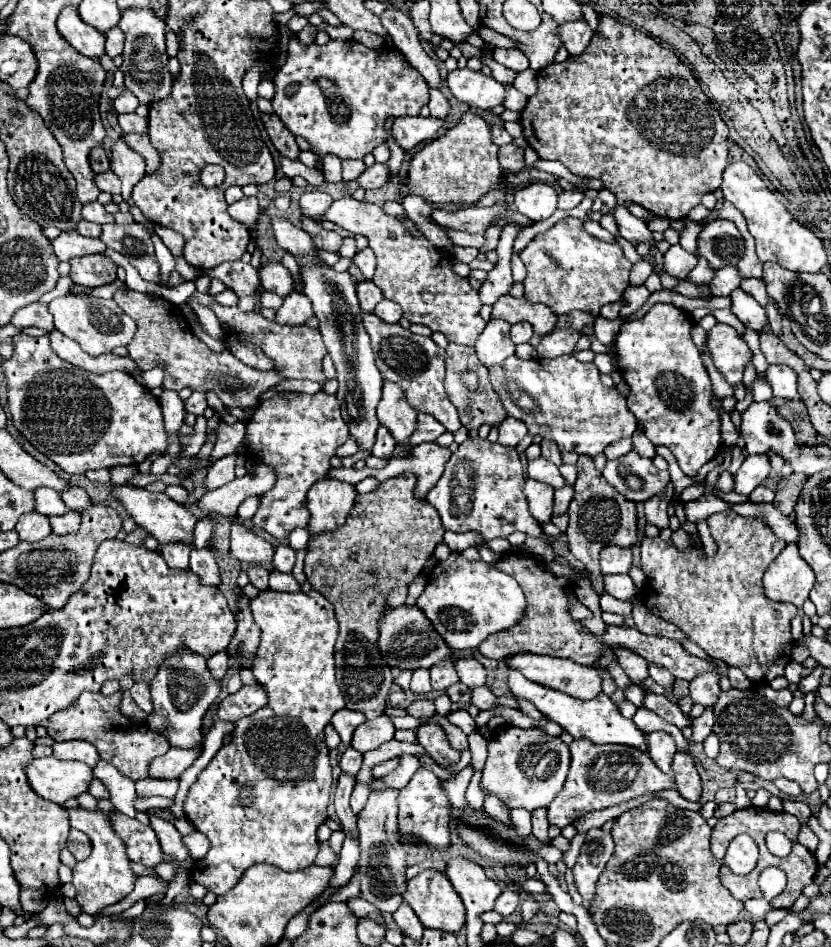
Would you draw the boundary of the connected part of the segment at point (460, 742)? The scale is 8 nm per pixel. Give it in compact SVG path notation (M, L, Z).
M434 716L432 720L444 730L444 734L446 734L448 742L452 744L452 748L456 748L456 750L464 750L464 748L468 748L466 734L464 734L458 726L454 726L454 724L448 720L448 716Z

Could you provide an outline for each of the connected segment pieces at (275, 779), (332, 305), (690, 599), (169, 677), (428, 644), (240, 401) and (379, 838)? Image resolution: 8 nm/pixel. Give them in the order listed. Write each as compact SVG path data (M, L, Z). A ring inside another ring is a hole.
M264 590L258 594L258 598L254 598L250 602L250 610L254 614L254 622L260 626L262 630L262 642L260 642L260 648L258 648L258 656L254 660L254 664L251 668L256 680L264 687L268 692L268 704L264 708L260 708L258 712L254 712L252 716L246 716L246 718L240 718L236 722L236 728L234 732L230 734L230 742L226 742L218 754L210 760L210 764L200 772L200 774L240 774L238 782L230 784L230 786L222 786L222 788L208 788L206 794L204 794L204 786L202 786L202 796L200 796L200 776L198 780L190 786L190 792L184 800L184 812L188 816L188 820L202 832L208 836L210 840L210 850L208 854L202 858L202 860L196 860L190 868L190 880L196 882L196 884L202 884L208 892L214 892L216 896L220 894L226 894L230 888L234 888L234 884L240 880L240 876L244 874L246 868L254 866L254 864L260 864L260 862L266 862L266 864L272 864L284 872L298 872L298 870L304 870L306 866L310 866L318 854L318 838L316 838L316 828L326 820L326 806L328 806L328 792L330 792L330 784L332 784L332 768L330 768L330 760L328 760L328 748L324 744L324 726L330 722L332 714L340 708L344 708L344 696L336 684L336 678L334 678L334 644L336 644L336 638L338 638L338 624L336 624L336 614L332 612L332 604L328 604L328 600L324 596L320 596L316 590L310 590L308 594L304 592L294 592L294 594L288 594L288 592L276 592L276 590Z
M272 216L272 228L274 228L278 246L284 252L290 252L296 258L298 266L302 268L304 294L310 298L314 306L314 314L320 320L320 334L336 366L336 378L340 380L336 398L340 400L340 410L342 410L344 422L350 428L350 436L358 442L360 450L370 450L374 446L374 436L378 430L376 406L380 402L384 380L374 364L370 338L362 326L362 310L358 306L358 298L354 290L356 284L348 272L342 272L342 274L336 272L318 256L314 240L308 232L304 232L298 226L292 226L288 220L278 216Z
M726 510L726 512L712 514L712 516L708 518L708 528L710 528L710 534L712 534L714 542L718 544L718 552L716 552L716 556L714 556L714 558L700 556L700 554L698 554L698 546L696 546L696 544L694 544L692 552L680 552L680 550L678 550L672 542L664 542L662 538L644 538L644 540L642 540L642 546L640 546L640 550L642 550L642 562L640 562L640 566L642 566L644 574L648 576L648 582L646 582L644 590L642 590L642 600L644 600L644 604L646 604L646 608L648 608L650 612L654 612L656 616L660 616L660 618L664 618L664 620L668 620L668 622L676 624L682 632L686 632L686 636L688 636L690 640L694 640L694 642L696 642L696 644L698 644L698 646L700 646L700 648L702 648L708 656L718 658L718 660L726 662L728 666L740 668L740 670L748 676L748 680L752 680L752 682L764 682L764 684L768 684L768 682L772 682L776 676L784 676L784 670L786 670L788 662L792 660L790 656L792 656L792 648L794 648L792 634L790 634L790 620L796 616L798 608L796 608L794 604L780 604L780 602L774 602L774 600L766 598L764 588L762 588L762 576L764 576L766 568L768 568L768 566L770 566L770 562L772 562L772 560L774 560L774 558L776 558L776 556L784 550L786 542L784 542L784 540L780 540L780 538L776 538L764 520L744 518L744 516L736 514L734 510Z
M180 650L172 654L158 670L152 682L152 700L154 700L154 714L146 718L146 726L158 732L158 718L162 718L162 726L166 728L164 736L172 746L178 748L200 748L204 744L202 732L202 718L216 700L220 692L220 682L216 682L208 668L206 660L190 650Z
M418 606L406 608L390 608L386 610L384 618L380 620L380 638L378 638L380 652L388 666L400 668L400 670L416 670L416 668L430 668L432 664L438 664L446 658L450 658L450 648L444 644L444 640L438 636L438 632L432 628L428 618L420 612Z
M128 290L128 292L116 292L114 300L138 326L136 336L128 344L130 358L136 360L138 368L150 370L158 360L166 364L164 390L182 390L186 386L200 392L212 390L218 394L224 406L248 408L256 404L258 394L262 394L264 390L268 390L270 386L282 380L278 372L272 372L272 370L260 372L242 364L228 350L224 350L222 354L214 354L202 340L198 340L192 334L190 324L186 322L182 310L164 298Z
M396 788L374 790L368 796L364 810L358 814L358 830L360 830L360 862L354 878L338 890L330 900L348 900L348 898L364 898L374 904L380 912L394 912L402 904L402 894L406 890L404 870L406 870L406 854L408 846L400 844L396 832Z

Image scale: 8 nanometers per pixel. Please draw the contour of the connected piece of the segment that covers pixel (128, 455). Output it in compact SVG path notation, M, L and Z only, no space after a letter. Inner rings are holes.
M18 334L12 338L14 356L2 364L2 370L8 380L8 406L14 420L14 426L26 436L26 440L54 460L68 474L82 474L88 470L100 468L100 458L114 458L116 464L138 466L152 452L164 454L168 450L168 432L164 430L164 420L158 400L138 384L126 372L110 374L90 374L80 370L56 356L50 346L48 336L32 338Z

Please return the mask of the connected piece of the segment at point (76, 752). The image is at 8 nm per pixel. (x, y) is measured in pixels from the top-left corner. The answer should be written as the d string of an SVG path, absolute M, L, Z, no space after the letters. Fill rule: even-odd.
M86 740L58 742L52 748L54 748L54 756L58 760L80 760L80 762L88 764L90 768L94 768L96 762L100 760L100 754L96 752L96 748L92 748L92 744L88 744Z

